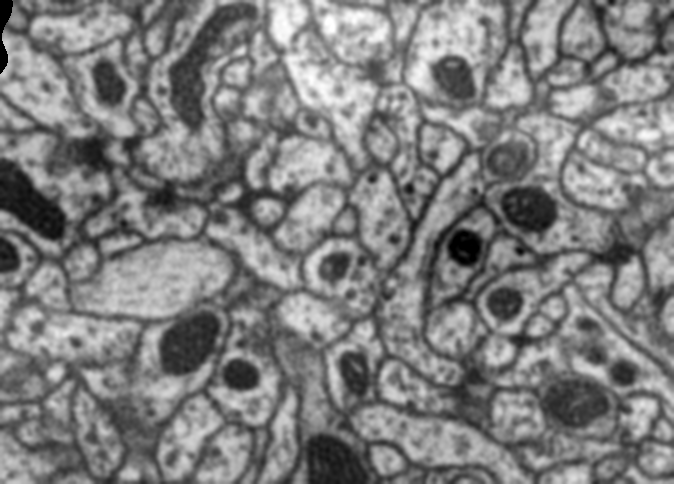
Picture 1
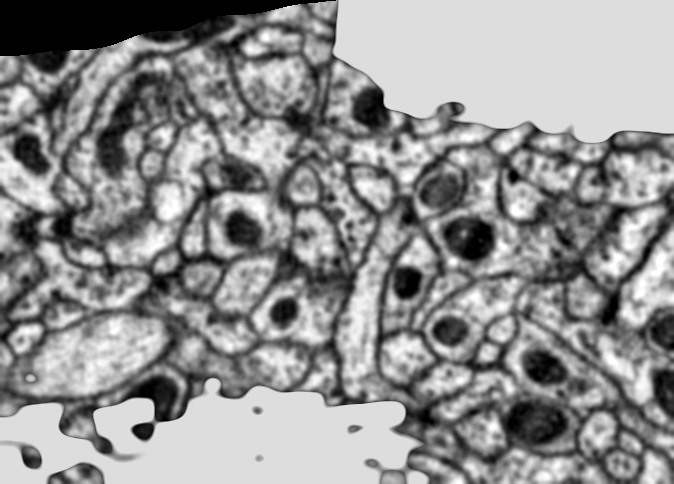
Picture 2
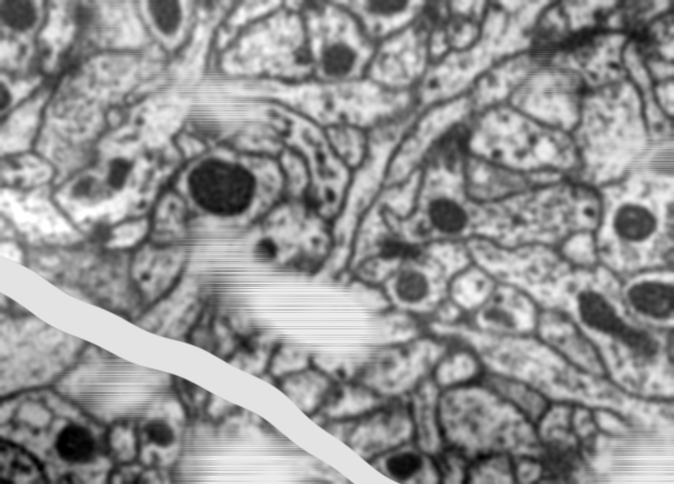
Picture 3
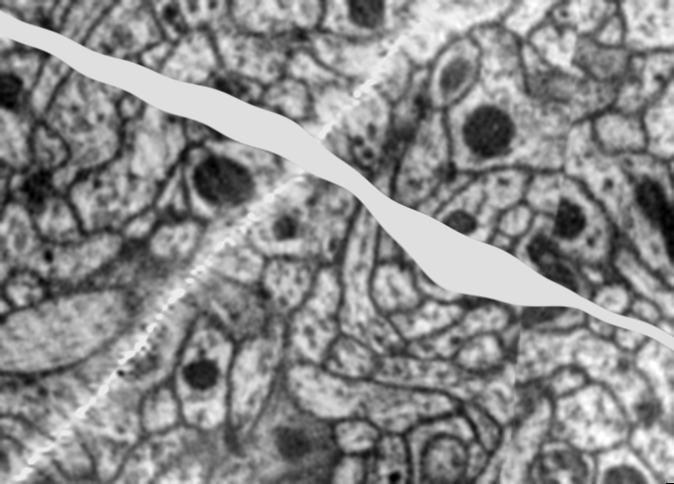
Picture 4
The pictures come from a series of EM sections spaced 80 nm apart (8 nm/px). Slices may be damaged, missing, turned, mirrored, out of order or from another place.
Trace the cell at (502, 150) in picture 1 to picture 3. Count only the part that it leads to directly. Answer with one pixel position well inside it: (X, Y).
(435, 125)

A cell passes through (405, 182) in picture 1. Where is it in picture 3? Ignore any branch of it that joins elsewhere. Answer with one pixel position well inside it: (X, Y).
(330, 174)

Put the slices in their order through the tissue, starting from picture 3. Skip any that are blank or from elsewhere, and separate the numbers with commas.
3, 4, 2, 1

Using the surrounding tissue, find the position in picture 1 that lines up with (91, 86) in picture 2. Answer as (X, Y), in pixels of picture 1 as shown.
(177, 12)

